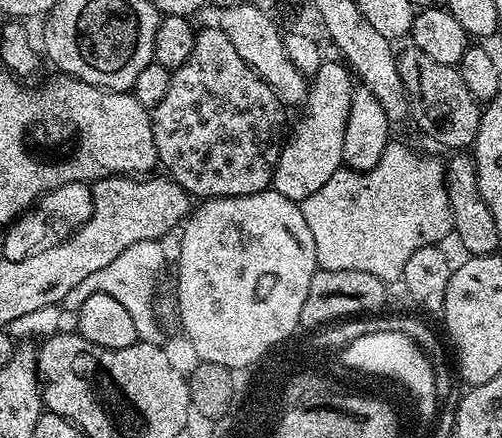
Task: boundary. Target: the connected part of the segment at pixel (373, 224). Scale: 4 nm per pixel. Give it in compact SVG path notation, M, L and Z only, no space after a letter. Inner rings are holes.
M396 140L391 141L386 146L384 152L381 154L380 160L370 170L338 169L322 188L316 190L316 192L310 194L299 203L301 214L308 223L309 231L312 232L313 242L316 244L319 267L321 269L368 272L370 275L374 275L382 281L391 282L403 271L403 266L408 262L408 257L412 256L412 253L419 250L420 247L443 243L443 239L453 233L454 221L452 220L451 204L448 203L445 184L445 165L443 161L438 161L428 156L420 156L408 147L397 142Z

